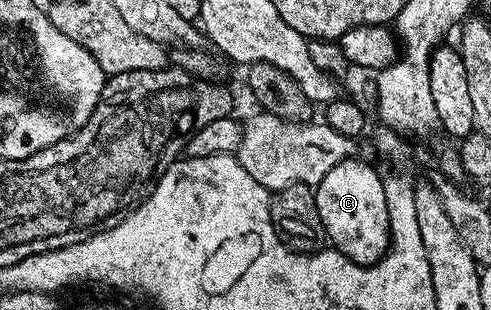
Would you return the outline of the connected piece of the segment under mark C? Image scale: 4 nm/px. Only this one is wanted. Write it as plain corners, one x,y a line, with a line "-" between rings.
361,157
344,159
315,188
315,205
319,209
321,230
330,239
332,250
346,255
352,263
378,263
389,249
389,214
382,172
377,172

